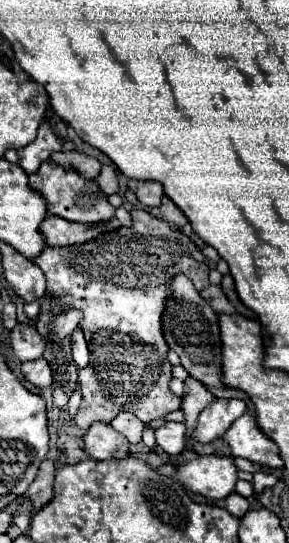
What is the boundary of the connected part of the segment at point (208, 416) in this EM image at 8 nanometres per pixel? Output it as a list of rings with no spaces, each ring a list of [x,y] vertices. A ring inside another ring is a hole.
[[[213,400],[201,414],[199,414],[199,424],[195,428],[195,438],[199,442],[211,442],[215,438],[221,438],[229,426],[245,412],[245,402],[243,400]]]

